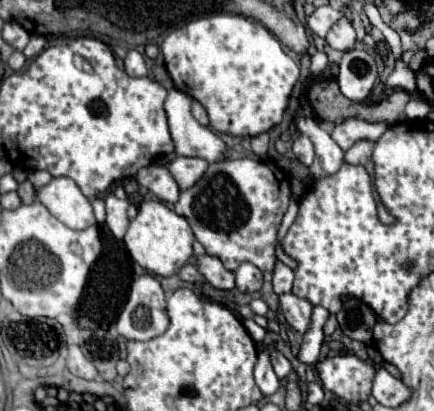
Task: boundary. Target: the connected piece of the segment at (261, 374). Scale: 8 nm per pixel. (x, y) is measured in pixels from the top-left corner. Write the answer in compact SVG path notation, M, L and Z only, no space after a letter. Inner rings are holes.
M259 351L259 361L257 361L257 367L255 367L255 383L257 383L257 387L261 389L263 395L273 395L281 385L273 367L271 367L267 351Z

